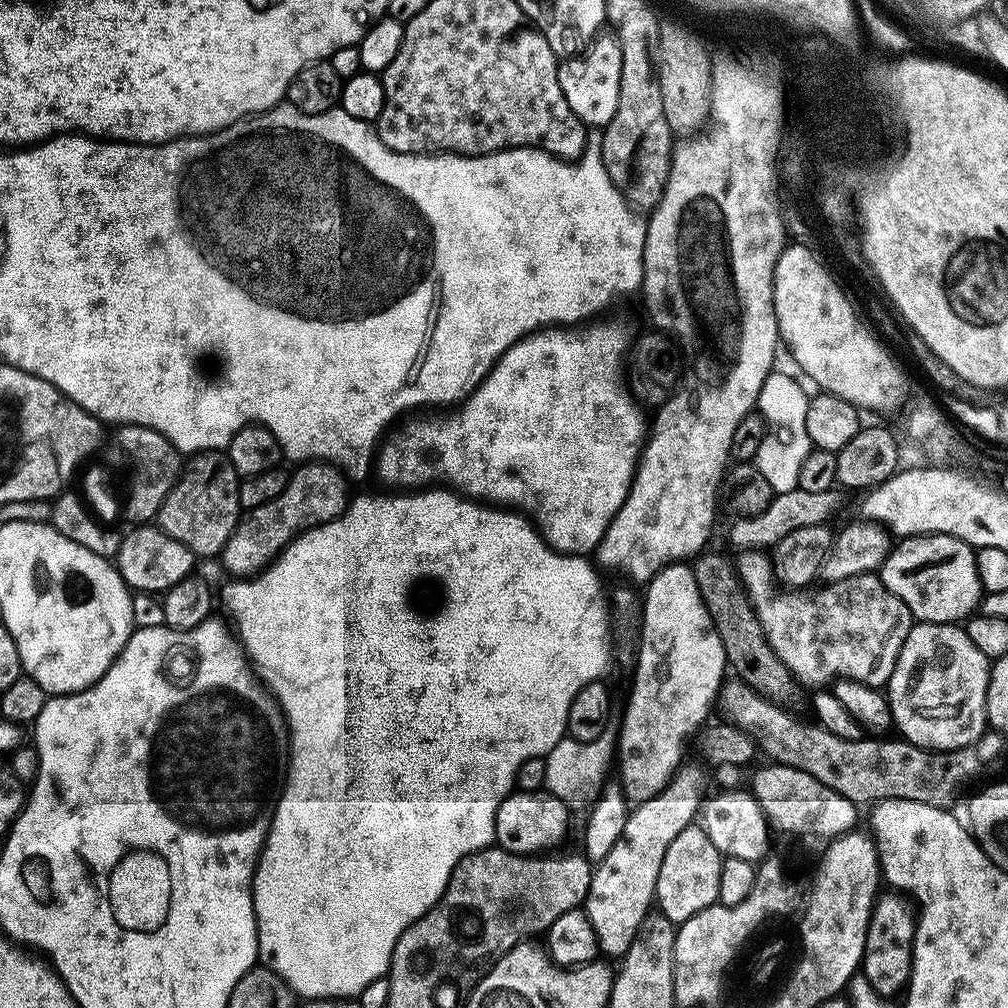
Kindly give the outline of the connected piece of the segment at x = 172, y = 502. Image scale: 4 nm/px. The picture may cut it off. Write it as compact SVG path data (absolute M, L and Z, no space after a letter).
M213 450L189 455L183 461L180 475L176 477L176 485L169 490L162 502L158 517L159 528L166 534L170 534L170 538L182 542L182 546L186 546L192 551L193 557L219 557L242 515L240 506L241 479L242 477L236 473L234 466L228 461L228 457L223 451Z

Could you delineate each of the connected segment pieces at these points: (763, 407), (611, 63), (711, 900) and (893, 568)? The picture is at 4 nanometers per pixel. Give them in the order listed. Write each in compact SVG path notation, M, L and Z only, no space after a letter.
M780 370L772 371L766 378L766 382L762 382L758 410L763 419L767 421L767 431L756 451L754 468L762 474L762 478L766 478L766 482L770 482L773 493L794 491L797 488L798 470L802 470L802 462L806 462L806 454L813 449L812 439L806 434L806 410L809 399L809 393L804 393L803 386L794 377L787 376Z
M597 35L583 54L561 59L558 64L558 86L562 86L562 94L566 94L566 102L570 102L570 110L578 114L578 118L585 126L608 124L610 118L614 118L614 110L618 110L622 50L615 35L604 35Z
M690 826L682 830L682 834L678 834L674 842L670 842L666 858L662 858L662 870L658 870L655 903L658 905L659 915L679 926L694 914L717 903L720 899L718 878L721 863L722 853L704 833L703 827Z
M921 534L901 539L880 565L878 575L895 596L906 602L913 617L926 624L956 624L980 607L982 587L975 551L953 536Z

